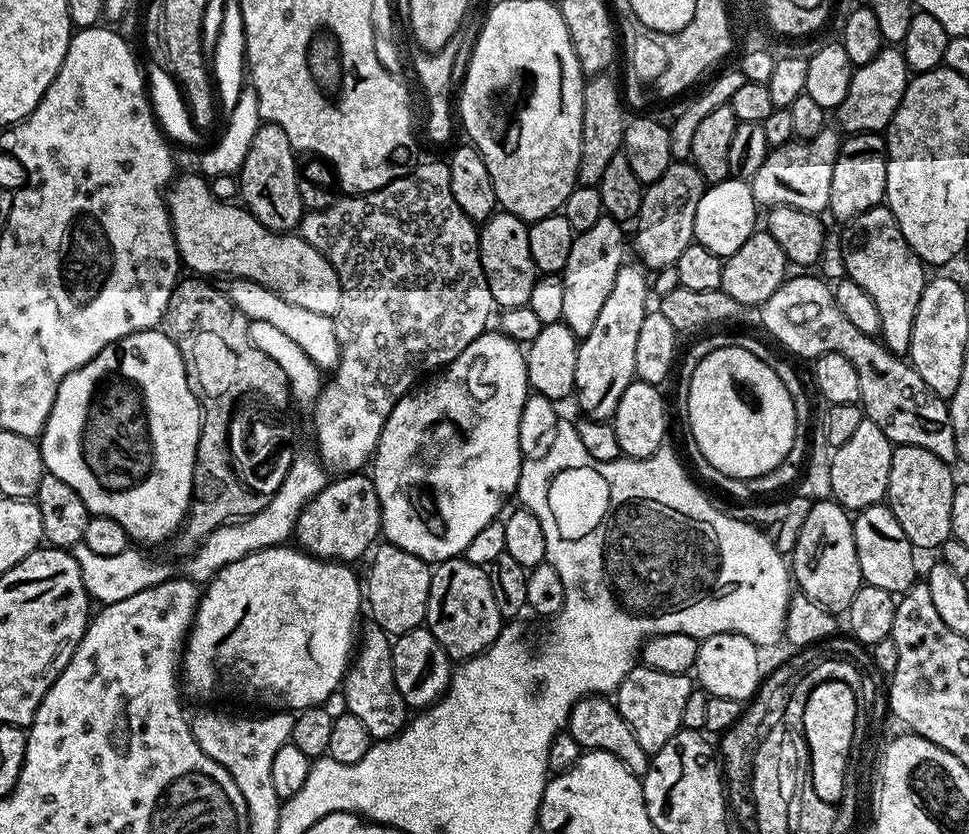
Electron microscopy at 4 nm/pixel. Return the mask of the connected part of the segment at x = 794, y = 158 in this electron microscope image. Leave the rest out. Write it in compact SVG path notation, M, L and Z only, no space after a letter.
M832 126L823 128L818 139L797 139L795 142L772 148L766 162L758 166L750 181L757 205L785 204L803 212L819 213L830 202L830 178L834 174L836 159L841 151L841 137Z

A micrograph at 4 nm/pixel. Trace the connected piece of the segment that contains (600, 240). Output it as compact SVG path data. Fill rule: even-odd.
M605 214L600 217L590 230L579 233L573 239L570 246L570 258L566 258L566 266L563 270L564 291L562 305L562 322L578 338L590 334L594 321L598 319L598 313L614 286L614 278L618 274L620 265L625 263L624 256L624 232L621 221L613 220Z

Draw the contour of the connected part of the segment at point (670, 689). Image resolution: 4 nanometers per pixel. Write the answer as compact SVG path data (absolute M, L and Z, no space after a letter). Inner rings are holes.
M634 666L616 689L614 703L622 718L626 718L630 730L634 730L638 746L642 746L642 750L646 750L649 754L655 754L658 750L662 750L662 746L666 746L666 742L670 742L670 738L674 738L676 732L681 731L684 722L682 710L686 710L686 698L690 698L693 690L694 680L691 675L683 672L663 672L647 666Z

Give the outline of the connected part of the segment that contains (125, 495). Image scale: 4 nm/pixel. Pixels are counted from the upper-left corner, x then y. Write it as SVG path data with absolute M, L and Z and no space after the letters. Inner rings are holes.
M149 330L135 332L129 336L123 336L118 342L106 345L100 353L86 366L66 374L58 386L58 394L54 398L54 406L50 410L50 418L46 422L43 432L38 437L40 453L44 459L44 467L53 472L66 486L70 486L82 498L82 502L88 507L92 516L105 516L114 518L118 526L126 530L126 534L137 545L160 544L164 539L175 537L179 533L188 514L188 506L192 503L192 479L194 478L194 462L198 450L198 434L200 433L200 421L202 413L200 404L195 394L188 385L188 375L182 362L182 354L174 342L162 330Z

